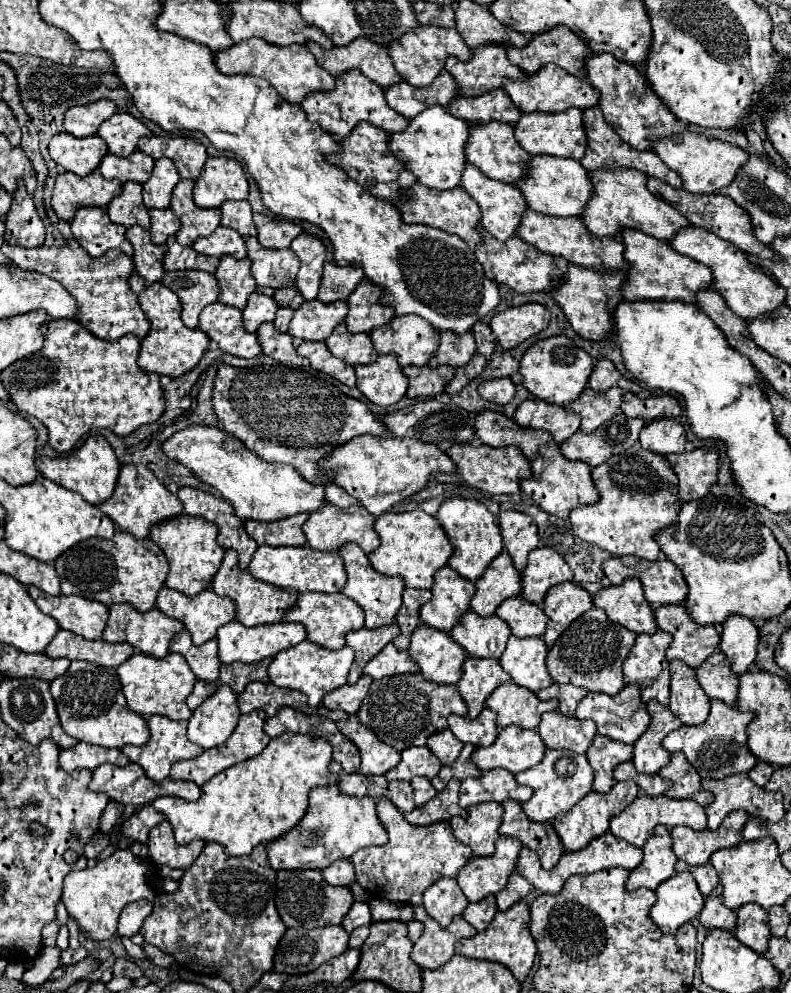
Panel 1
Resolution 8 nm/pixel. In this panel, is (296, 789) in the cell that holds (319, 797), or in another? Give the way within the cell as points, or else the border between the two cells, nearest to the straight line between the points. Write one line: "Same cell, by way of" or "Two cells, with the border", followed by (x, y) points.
Two cells, with the border (273, 839), (277, 839), (284, 832), (290, 831), (290, 828), (295, 827), (303, 818), (303, 815), (307, 812), (308, 796), (311, 789), (337, 784)

